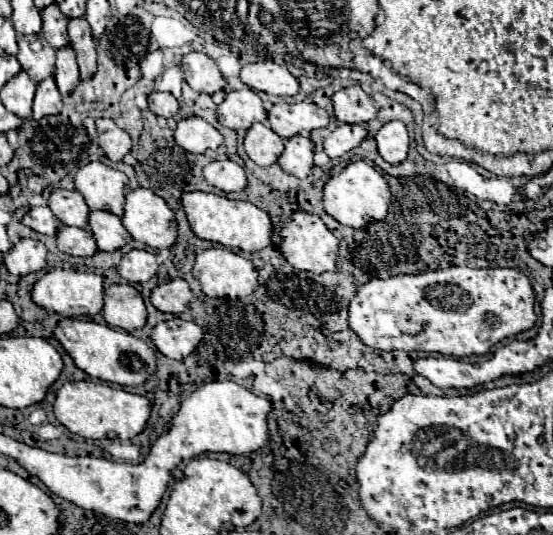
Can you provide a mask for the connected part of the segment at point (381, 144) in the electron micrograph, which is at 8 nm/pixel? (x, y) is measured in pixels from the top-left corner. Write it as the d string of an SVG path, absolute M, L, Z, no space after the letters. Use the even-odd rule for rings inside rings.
M395 120L385 124L379 132L377 132L377 148L379 154L383 156L385 162L397 166L407 158L407 150L409 150L409 134L403 122Z

